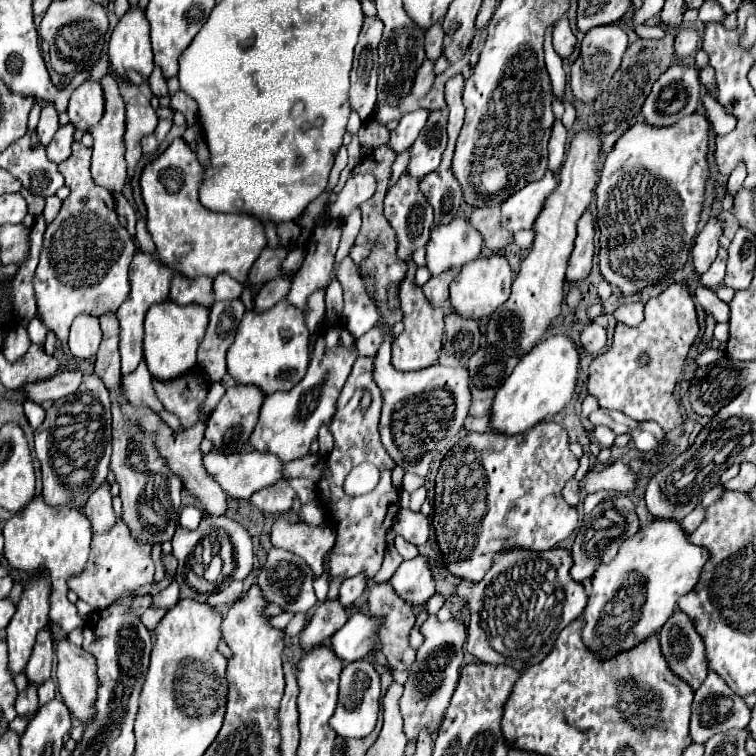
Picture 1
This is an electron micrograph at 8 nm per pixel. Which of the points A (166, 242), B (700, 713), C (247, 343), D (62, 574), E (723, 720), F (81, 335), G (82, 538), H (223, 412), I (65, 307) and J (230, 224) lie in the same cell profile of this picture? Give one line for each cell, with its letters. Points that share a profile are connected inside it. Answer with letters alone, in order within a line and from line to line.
A J
B E
C
D G
F
H
I

